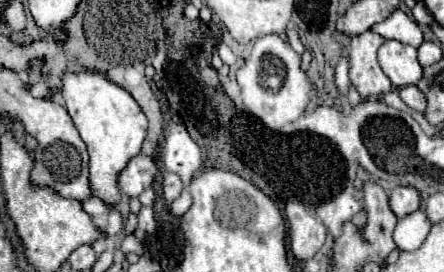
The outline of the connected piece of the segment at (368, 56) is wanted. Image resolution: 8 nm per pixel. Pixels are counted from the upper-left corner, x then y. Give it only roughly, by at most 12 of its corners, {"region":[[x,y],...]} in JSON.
{"region":[[368,30],[352,38],[350,80],[362,94],[392,88],[376,52],[386,42]]}

